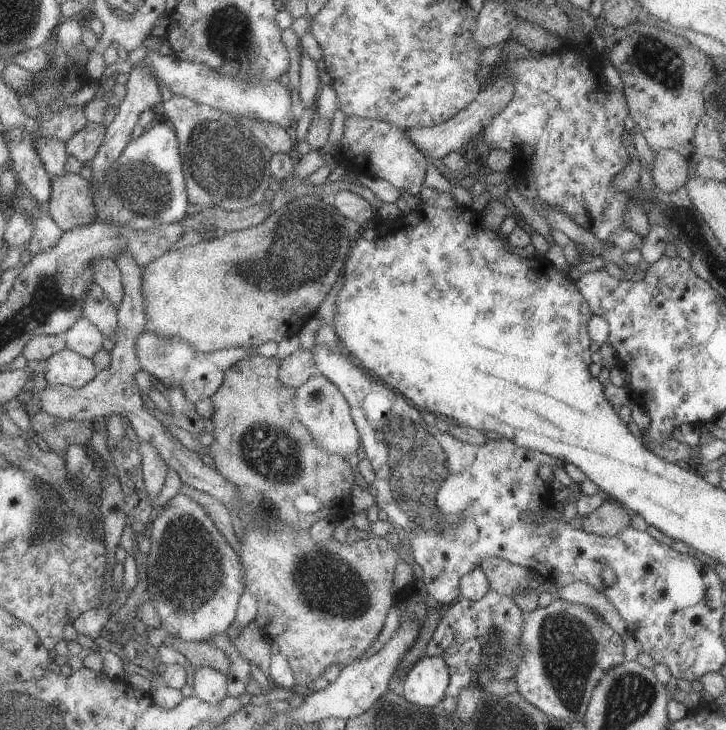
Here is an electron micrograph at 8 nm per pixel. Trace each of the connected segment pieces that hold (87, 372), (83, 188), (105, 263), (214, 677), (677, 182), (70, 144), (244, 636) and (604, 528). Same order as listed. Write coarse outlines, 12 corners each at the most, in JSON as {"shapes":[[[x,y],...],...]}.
{"shapes":[[[64,349],[46,361],[50,385],[79,389],[97,375],[92,359]],[[50,175],[47,211],[63,232],[97,220],[90,181]],[[91,260],[95,283],[118,308],[125,290],[116,261]],[[197,667],[193,689],[216,705],[227,696],[227,676]],[[662,149],[653,162],[656,188],[674,192],[690,177],[688,160]],[[88,121],[66,142],[69,156],[90,164],[106,126]],[[251,621],[233,644],[250,664],[269,676],[272,647]],[[605,497],[594,512],[577,516],[587,533],[611,537],[630,525],[625,505]]]}

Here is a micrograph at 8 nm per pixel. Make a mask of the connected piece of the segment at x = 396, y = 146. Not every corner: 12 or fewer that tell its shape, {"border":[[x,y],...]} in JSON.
{"border":[[346,116],[335,157],[419,197],[427,156],[388,121]]}

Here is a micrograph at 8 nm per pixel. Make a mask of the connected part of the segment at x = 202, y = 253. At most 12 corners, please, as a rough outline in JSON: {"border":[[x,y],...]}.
{"border":[[304,195],[143,269],[145,316],[199,353],[279,343],[354,239]]}

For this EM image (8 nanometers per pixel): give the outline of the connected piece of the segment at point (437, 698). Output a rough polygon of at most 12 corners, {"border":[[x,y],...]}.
{"border":[[428,655],[410,666],[403,697],[419,707],[445,698],[450,671]]}

